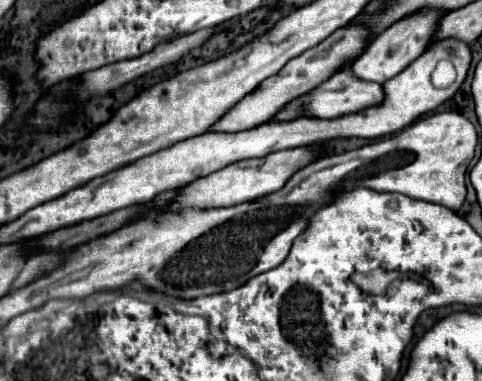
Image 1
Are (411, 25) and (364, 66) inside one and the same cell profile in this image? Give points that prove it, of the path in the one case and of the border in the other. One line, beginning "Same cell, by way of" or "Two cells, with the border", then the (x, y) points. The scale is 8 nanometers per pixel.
Same cell, by way of (386, 39)

